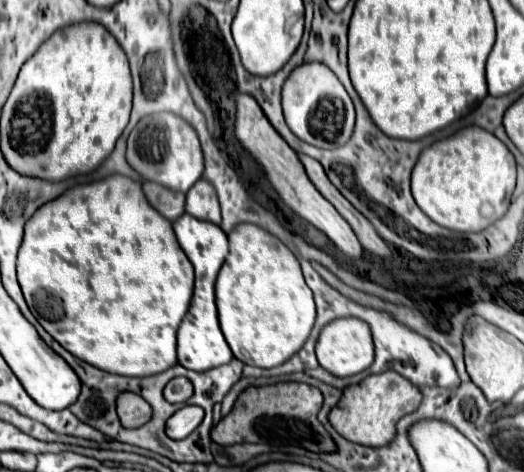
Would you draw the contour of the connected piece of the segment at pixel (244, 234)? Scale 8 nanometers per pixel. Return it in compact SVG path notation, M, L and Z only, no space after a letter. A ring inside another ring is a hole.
M240 223L228 233L230 253L216 279L216 307L222 333L236 359L256 367L276 367L288 361L304 343L312 331L316 319L316 307L312 291L302 277L302 269L294 253L272 233L252 223Z

